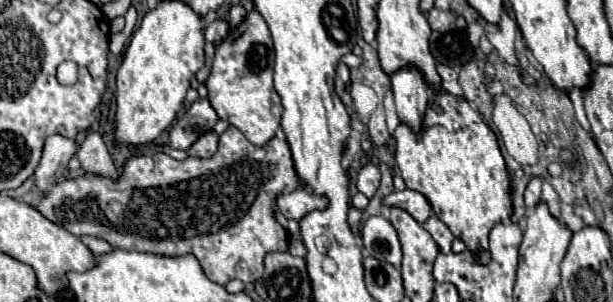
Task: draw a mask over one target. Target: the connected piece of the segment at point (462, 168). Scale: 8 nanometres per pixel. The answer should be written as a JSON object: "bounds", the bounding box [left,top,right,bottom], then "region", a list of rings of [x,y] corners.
{"bounds":[396,92,512,264],"region":[[[438,92],[430,100],[430,106],[424,116],[424,128],[420,134],[414,134],[404,124],[396,128],[396,164],[406,186],[428,198],[434,214],[450,228],[450,232],[458,240],[466,244],[474,260],[480,264],[488,264],[488,232],[494,228],[494,224],[512,216],[512,178],[506,172],[506,162],[500,152],[498,138],[480,118],[480,114],[474,112],[468,102],[454,98],[448,92]]]}

